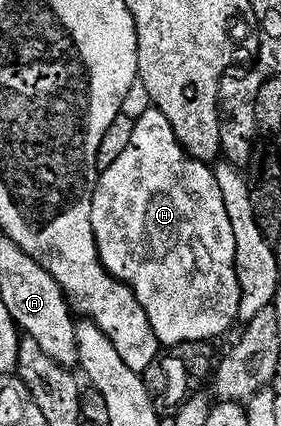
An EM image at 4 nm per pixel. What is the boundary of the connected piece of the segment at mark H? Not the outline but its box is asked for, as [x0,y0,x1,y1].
[93,108,241,347]

